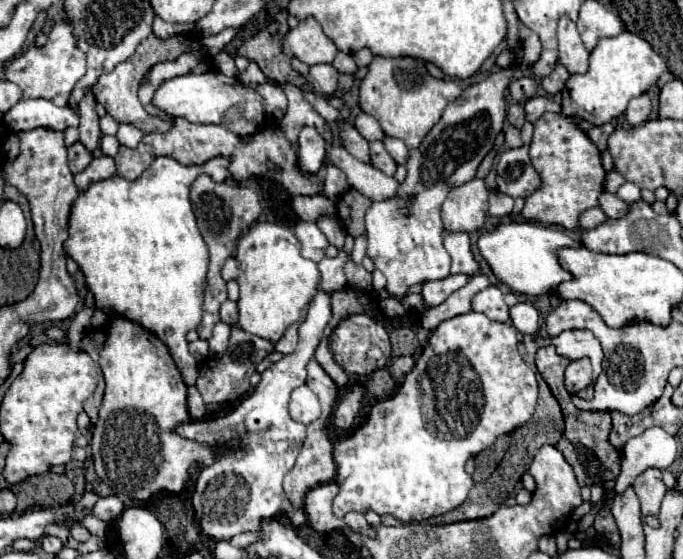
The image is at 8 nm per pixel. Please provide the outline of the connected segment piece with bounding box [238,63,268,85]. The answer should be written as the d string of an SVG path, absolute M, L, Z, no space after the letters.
M252 63L246 73L240 73L238 79L240 79L244 85L256 85L256 83L266 83L266 81L268 81L268 77L260 71L260 67L258 67L256 63Z

